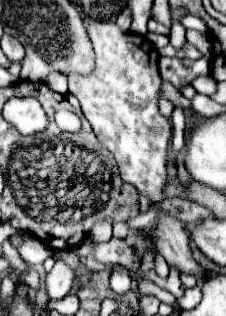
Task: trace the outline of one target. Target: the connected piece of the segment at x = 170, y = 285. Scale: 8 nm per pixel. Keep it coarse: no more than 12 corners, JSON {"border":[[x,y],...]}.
{"border":[[169,267],[169,277],[155,281],[161,289],[177,299],[185,287],[179,281],[177,269]]}

